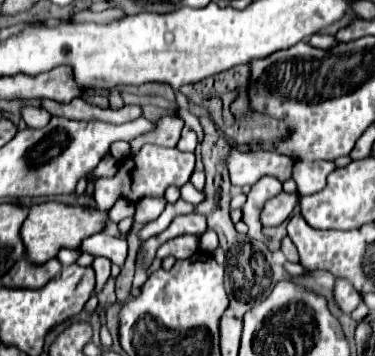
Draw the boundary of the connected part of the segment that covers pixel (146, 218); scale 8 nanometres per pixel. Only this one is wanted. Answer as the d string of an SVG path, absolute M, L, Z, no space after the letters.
M146 198L144 202L136 204L136 216L134 216L134 220L138 224L152 222L152 220L156 220L162 214L164 206L166 206L164 198Z

